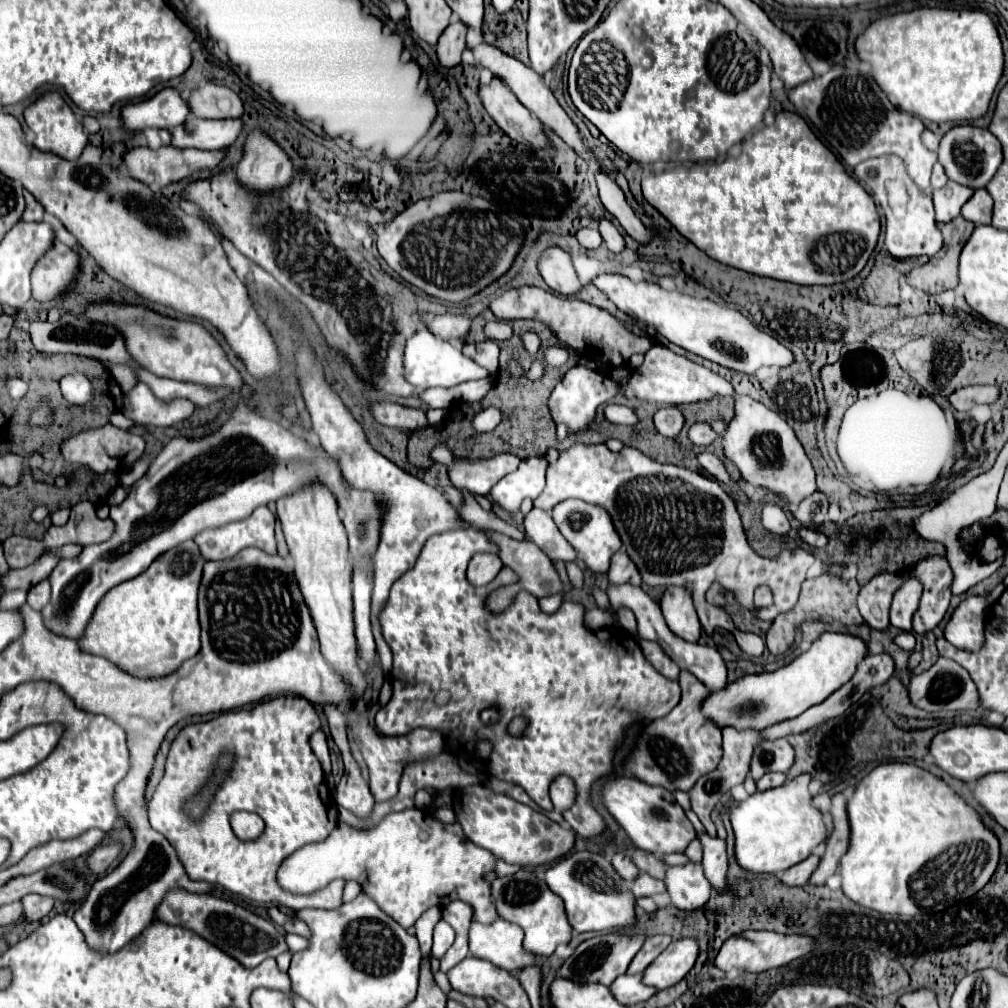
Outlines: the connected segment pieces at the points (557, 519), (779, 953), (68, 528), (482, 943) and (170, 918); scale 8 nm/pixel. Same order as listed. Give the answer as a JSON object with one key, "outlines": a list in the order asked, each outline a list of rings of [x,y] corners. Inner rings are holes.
{"outlines":[[[[566,499],[562,503],[558,503],[552,511],[552,519],[558,525],[560,533],[570,541],[570,545],[576,549],[578,557],[582,557],[584,565],[588,571],[602,575],[608,571],[608,561],[610,557],[620,549],[622,541],[616,535],[612,521],[608,517],[608,513],[596,505],[588,505],[580,499]]],[[[744,931],[738,933],[736,937],[730,937],[724,941],[718,957],[716,957],[716,967],[722,971],[732,971],[740,969],[744,973],[762,973],[772,967],[782,967],[788,965],[790,961],[806,955],[812,947],[810,937],[800,937],[800,935],[782,935],[782,933],[772,933],[772,931]]],[[[78,503],[72,509],[72,515],[64,527],[50,527],[48,529],[48,547],[62,547],[66,543],[100,543],[112,537],[116,531],[114,521],[102,521],[92,515],[92,503]]],[[[498,917],[496,921],[484,925],[472,921],[470,925],[470,953],[478,959],[486,959],[500,969],[514,971],[534,965],[536,957],[522,949],[522,929]]],[[[174,887],[164,895],[162,903],[158,905],[154,913],[154,921],[192,929],[194,933],[204,937],[208,943],[216,945],[220,951],[240,961],[244,967],[256,967],[264,959],[278,957],[280,953],[288,951],[284,935],[274,927],[274,923],[254,913],[232,913],[232,911],[234,911],[234,905],[230,901],[212,897],[212,895],[194,895],[194,893],[188,893],[186,889]]]]}

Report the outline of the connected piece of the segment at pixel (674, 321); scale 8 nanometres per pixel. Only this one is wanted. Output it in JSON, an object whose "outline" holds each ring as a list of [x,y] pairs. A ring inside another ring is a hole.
{"outline":[[[598,275],[594,279],[594,285],[602,293],[606,293],[608,299],[614,301],[614,305],[626,315],[630,315],[634,321],[656,329],[656,333],[666,337],[670,343],[676,343],[678,347],[696,353],[708,361],[714,361],[722,367],[740,373],[754,373],[760,367],[786,367],[794,361],[794,355],[784,345],[760,331],[740,311],[722,303],[698,299],[680,291],[664,291],[648,281],[634,283],[622,275]]]}

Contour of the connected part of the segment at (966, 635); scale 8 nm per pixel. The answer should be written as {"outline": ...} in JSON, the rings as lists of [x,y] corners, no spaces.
{"outline":[[[984,597],[964,599],[946,623],[944,637],[958,649],[978,651],[984,641],[984,615],[988,603]]]}

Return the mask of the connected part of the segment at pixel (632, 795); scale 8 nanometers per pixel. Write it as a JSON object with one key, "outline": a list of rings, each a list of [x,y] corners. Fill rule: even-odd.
{"outline":[[[618,777],[602,785],[600,797],[602,797],[604,809],[626,831],[630,841],[648,853],[654,853],[654,855],[682,853],[686,845],[696,837],[696,831],[692,823],[686,819],[682,807],[674,801],[672,793],[662,787],[652,787],[632,777]]]}

